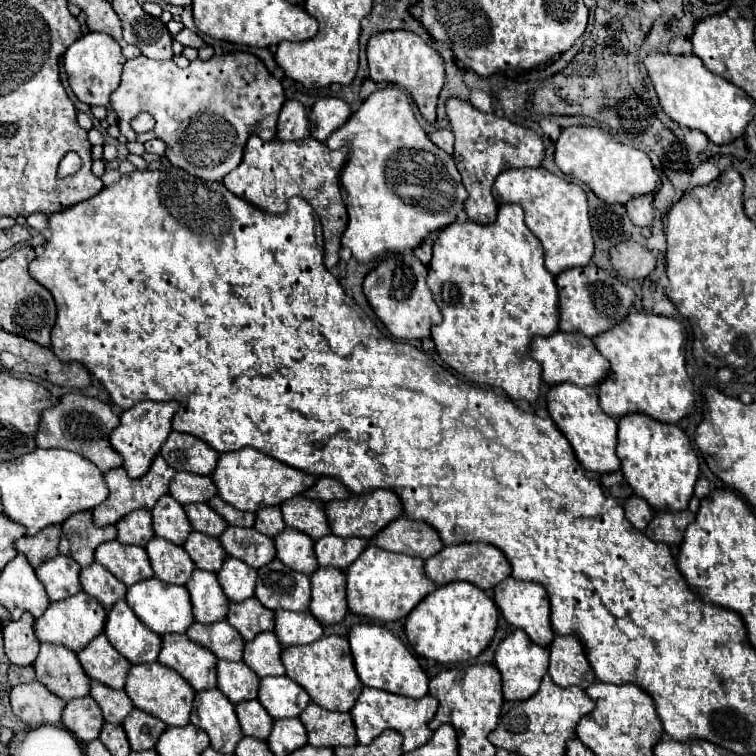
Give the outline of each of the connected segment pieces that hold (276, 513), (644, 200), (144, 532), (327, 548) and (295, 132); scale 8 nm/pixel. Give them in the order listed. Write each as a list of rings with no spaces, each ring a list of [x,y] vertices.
[[[268,506],[268,508],[260,508],[256,512],[256,524],[254,524],[256,530],[260,530],[262,534],[274,538],[276,534],[280,534],[286,524],[282,520],[282,512],[280,512],[280,506]]]
[[[644,194],[644,196],[636,196],[626,204],[626,212],[628,218],[636,224],[636,226],[652,226],[654,222],[654,208],[652,208],[652,196]]]
[[[134,510],[116,524],[118,528],[118,542],[120,544],[134,544],[134,546],[146,546],[148,540],[154,538],[152,528],[152,512],[148,510]]]
[[[328,534],[316,540],[314,550],[320,566],[334,566],[334,568],[346,570],[366,546],[368,546],[368,540],[364,538],[340,538],[340,536]]]
[[[286,100],[278,116],[278,140],[300,140],[310,134],[306,108],[298,100]]]

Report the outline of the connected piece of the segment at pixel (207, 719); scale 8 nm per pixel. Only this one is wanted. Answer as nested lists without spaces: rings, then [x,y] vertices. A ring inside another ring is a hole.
[[[212,688],[196,694],[194,712],[198,716],[196,726],[210,736],[212,748],[222,754],[234,754],[236,744],[244,736],[234,704],[218,688]]]

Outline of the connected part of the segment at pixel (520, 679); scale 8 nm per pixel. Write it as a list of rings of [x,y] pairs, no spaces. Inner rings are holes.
[[[516,630],[510,636],[506,636],[494,654],[496,668],[500,670],[502,682],[504,682],[504,688],[502,688],[504,700],[526,700],[534,696],[540,686],[542,676],[548,670],[548,660],[550,660],[550,650],[534,644],[522,630]]]

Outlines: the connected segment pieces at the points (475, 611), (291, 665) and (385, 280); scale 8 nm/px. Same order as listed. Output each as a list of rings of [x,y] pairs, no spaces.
[[[450,582],[428,594],[406,618],[406,638],[414,652],[440,664],[476,658],[494,638],[498,608],[484,590],[470,582]]]
[[[322,636],[314,644],[288,646],[282,650],[282,662],[286,666],[286,674],[306,688],[314,704],[324,706],[326,710],[350,712],[362,692],[362,682],[356,676],[348,640],[342,636]]]
[[[404,252],[404,256],[388,256],[378,262],[378,266],[370,270],[364,278],[364,294],[376,316],[396,338],[428,338],[430,328],[434,324],[440,324],[442,320],[442,314],[426,284],[426,266],[414,256],[414,252]]]

